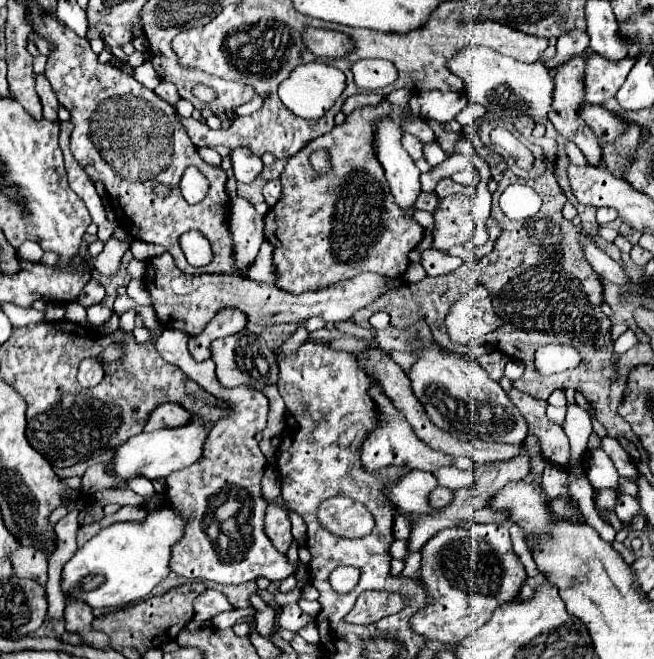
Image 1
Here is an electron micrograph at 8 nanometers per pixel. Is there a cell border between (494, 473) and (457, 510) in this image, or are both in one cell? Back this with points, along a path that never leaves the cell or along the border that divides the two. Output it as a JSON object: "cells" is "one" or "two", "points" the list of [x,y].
{"cells":"one","points":[[484,494]]}

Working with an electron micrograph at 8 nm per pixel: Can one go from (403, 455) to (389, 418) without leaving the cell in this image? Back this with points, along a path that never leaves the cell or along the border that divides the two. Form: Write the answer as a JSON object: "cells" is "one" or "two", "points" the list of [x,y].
{"cells":"one","points":[[398,436]]}

